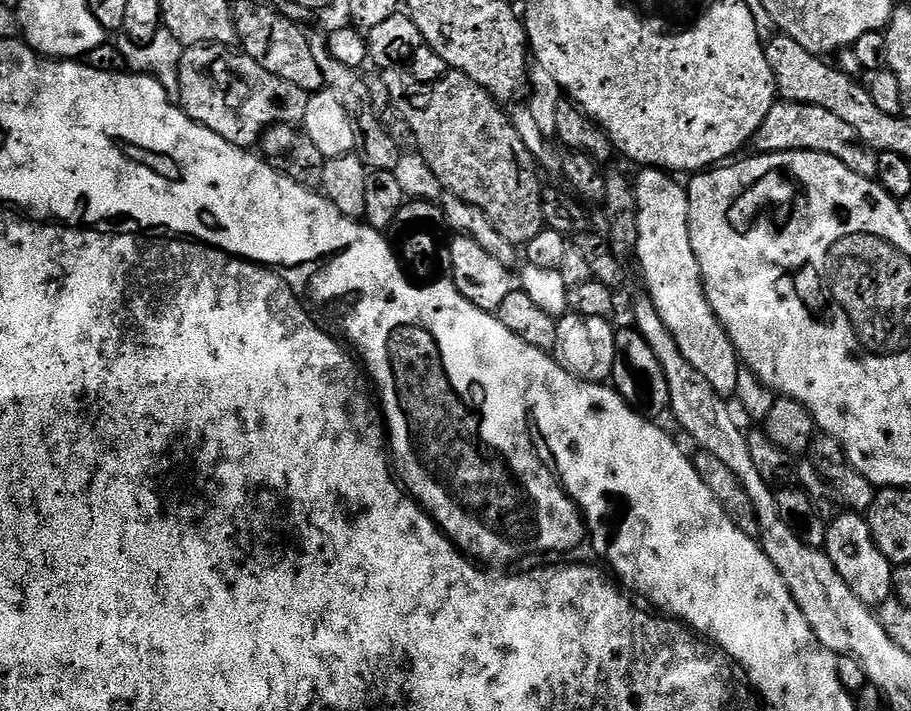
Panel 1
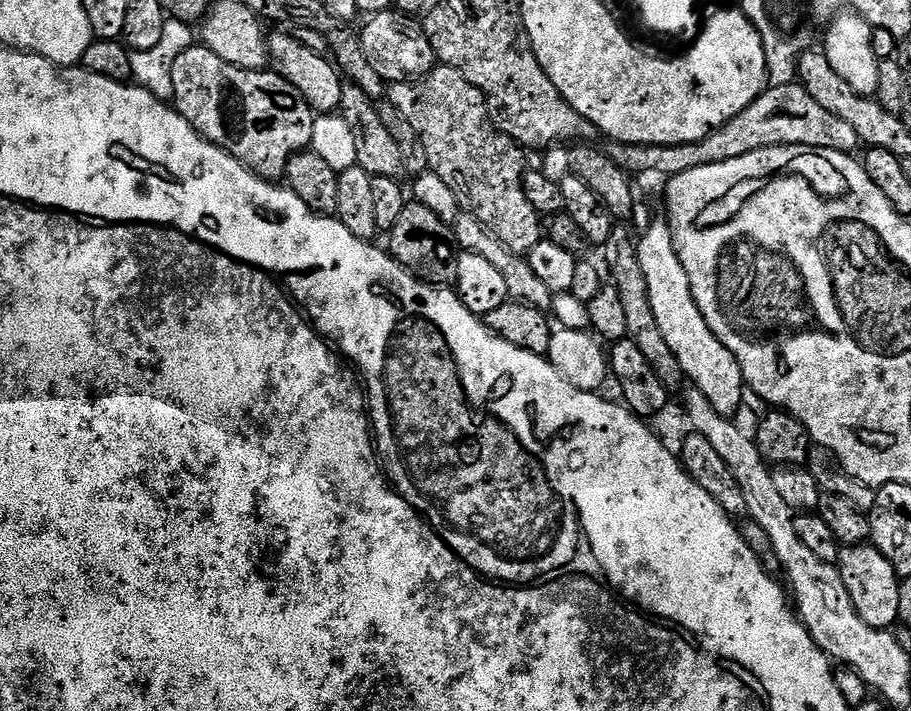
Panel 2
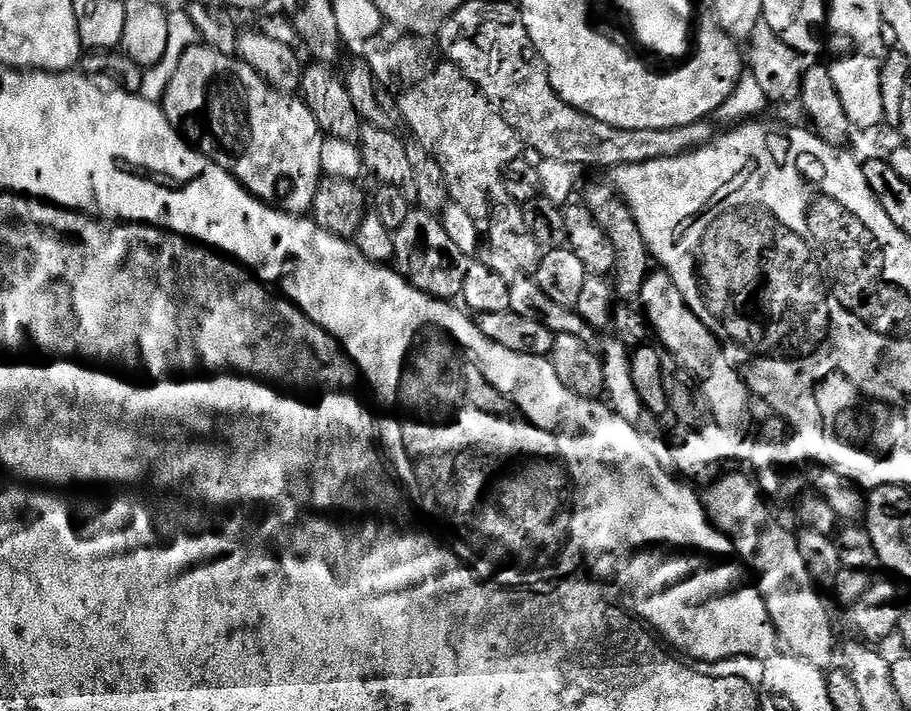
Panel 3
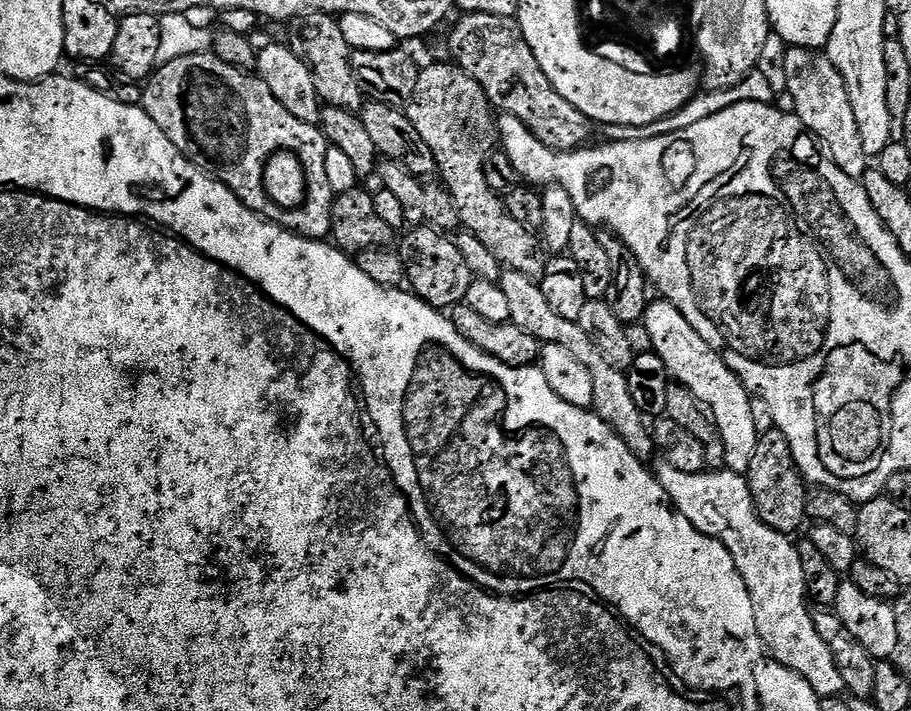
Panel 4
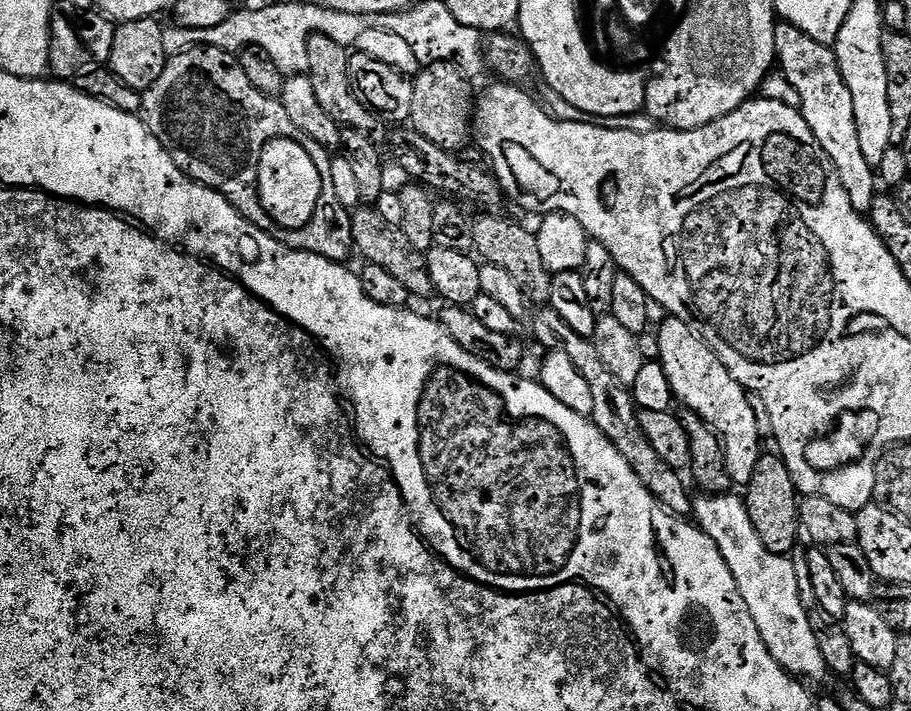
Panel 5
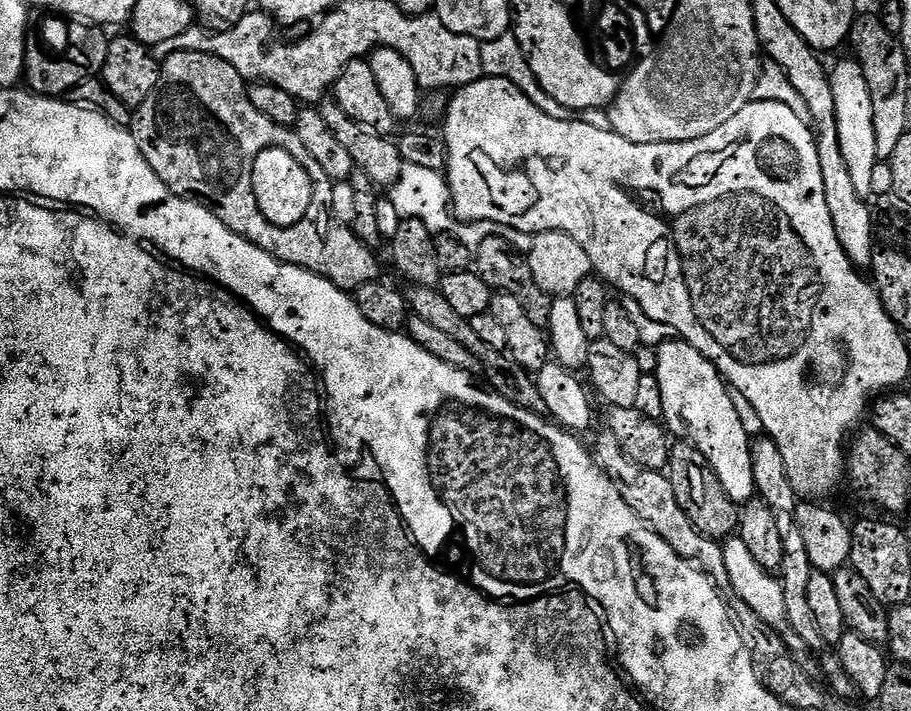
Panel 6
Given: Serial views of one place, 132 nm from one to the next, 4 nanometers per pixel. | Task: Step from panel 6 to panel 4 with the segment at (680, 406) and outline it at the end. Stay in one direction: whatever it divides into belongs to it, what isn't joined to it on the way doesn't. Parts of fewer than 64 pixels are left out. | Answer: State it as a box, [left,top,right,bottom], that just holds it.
[642,299,761,473]

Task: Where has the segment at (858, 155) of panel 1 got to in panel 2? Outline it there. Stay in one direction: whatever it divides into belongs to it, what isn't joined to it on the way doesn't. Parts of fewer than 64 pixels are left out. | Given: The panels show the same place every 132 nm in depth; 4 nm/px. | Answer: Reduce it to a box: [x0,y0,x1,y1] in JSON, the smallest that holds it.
[610,82,861,178]

